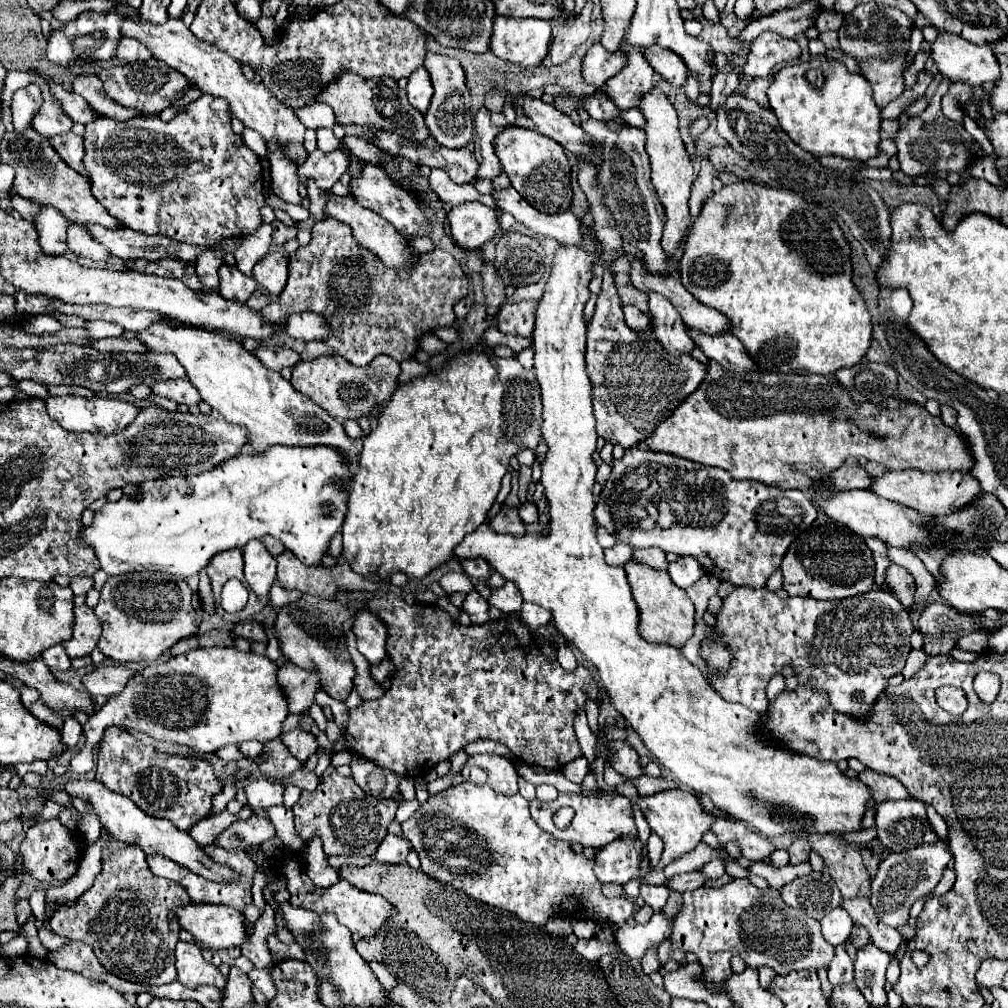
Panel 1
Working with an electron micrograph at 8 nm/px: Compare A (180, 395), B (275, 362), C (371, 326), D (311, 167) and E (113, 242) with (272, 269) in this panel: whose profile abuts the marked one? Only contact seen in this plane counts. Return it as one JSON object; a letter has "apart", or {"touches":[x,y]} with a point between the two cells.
{"A":"apart","B":"apart","C":{"touches":[287,278]},"D":"apart","E":"apart"}

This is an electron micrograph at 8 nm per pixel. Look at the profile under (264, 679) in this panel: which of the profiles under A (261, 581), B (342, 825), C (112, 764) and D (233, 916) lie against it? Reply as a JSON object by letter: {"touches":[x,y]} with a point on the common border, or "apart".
{"A":"apart","B":"apart","C":{"touches":[113,725]},"D":"apart"}

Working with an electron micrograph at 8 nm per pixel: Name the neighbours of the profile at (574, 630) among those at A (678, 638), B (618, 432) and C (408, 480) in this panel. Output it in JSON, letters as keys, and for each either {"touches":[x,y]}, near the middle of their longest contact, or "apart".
{"A":{"touches":[638,615]},"B":{"touches":[589,380]},"C":{"touches":[541,403]}}

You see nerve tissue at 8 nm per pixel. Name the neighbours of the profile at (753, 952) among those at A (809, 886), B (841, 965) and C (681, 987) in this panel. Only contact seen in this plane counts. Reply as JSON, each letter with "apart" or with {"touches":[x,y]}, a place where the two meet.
{"A":{"touches":[797,907]},"B":{"touches":[833,956]},"C":{"touches":[702,970]}}

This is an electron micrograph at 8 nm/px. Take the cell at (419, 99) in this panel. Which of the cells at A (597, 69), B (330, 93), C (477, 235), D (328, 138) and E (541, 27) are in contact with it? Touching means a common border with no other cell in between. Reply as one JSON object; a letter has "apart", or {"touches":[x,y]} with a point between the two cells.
{"A":"apart","B":{"touches":[411,104]},"C":"apart","D":"apart","E":"apart"}

